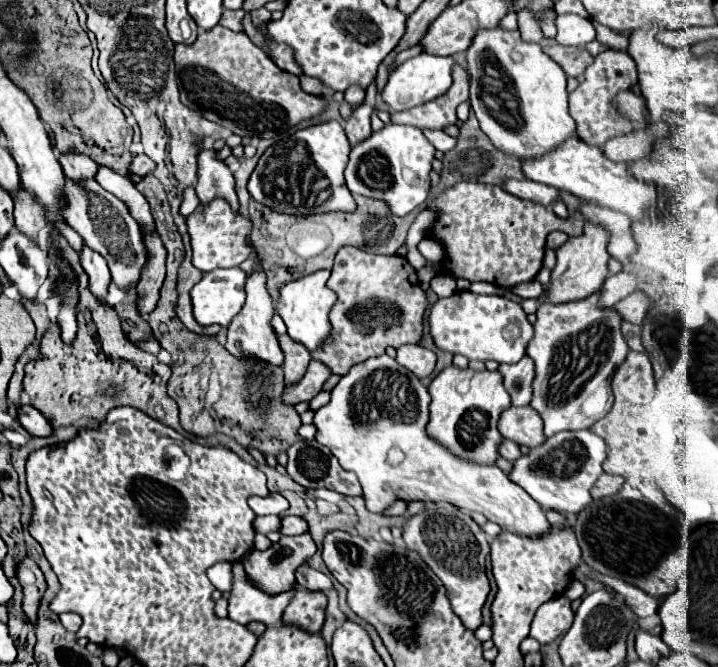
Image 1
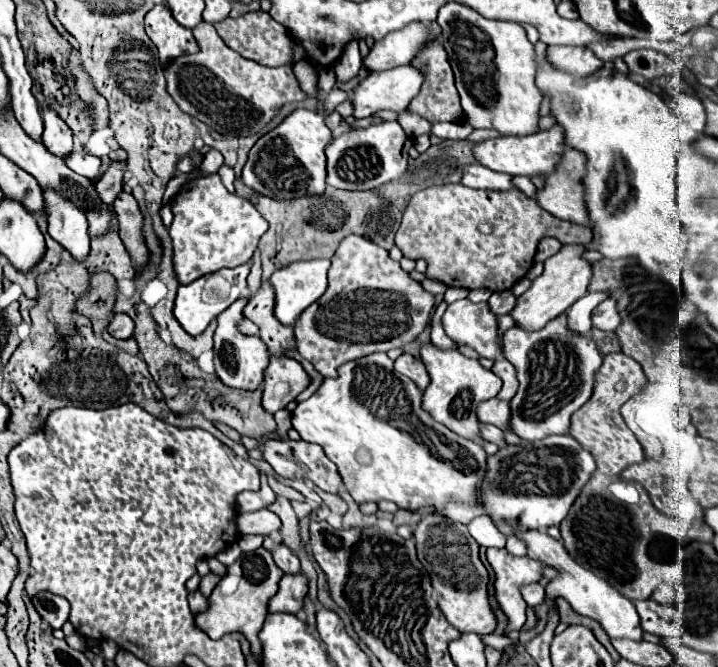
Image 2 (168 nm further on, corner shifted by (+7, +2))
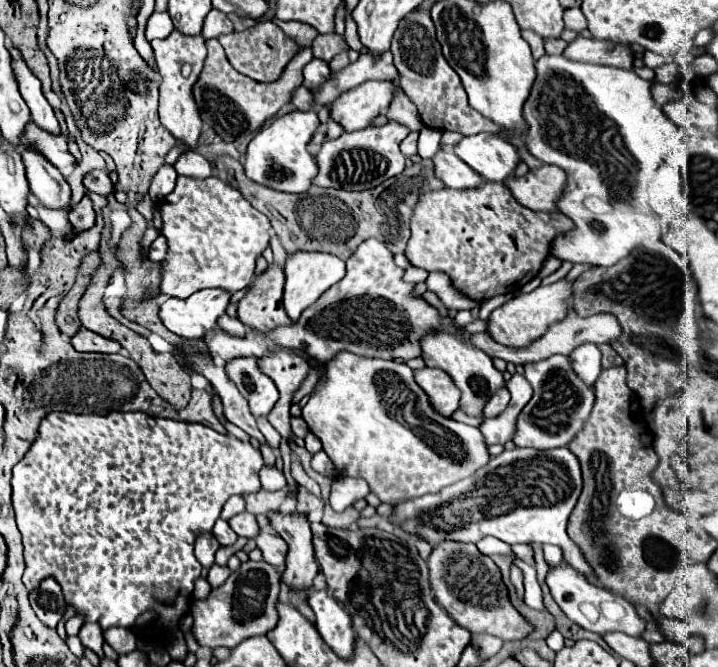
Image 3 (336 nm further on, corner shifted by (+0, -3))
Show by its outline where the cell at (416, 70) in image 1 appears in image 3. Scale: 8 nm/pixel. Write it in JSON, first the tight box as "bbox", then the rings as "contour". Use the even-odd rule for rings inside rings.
{"bbox":[328,81,394,131],"contour":[[[366,81],[354,89],[344,91],[338,99],[328,103],[330,119],[344,127],[344,131],[358,131],[372,123],[380,113],[386,113],[394,95],[392,81]]]}

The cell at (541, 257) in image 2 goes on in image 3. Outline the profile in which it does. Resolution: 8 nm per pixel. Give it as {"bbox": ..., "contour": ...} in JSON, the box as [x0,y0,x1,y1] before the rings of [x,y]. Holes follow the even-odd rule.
{"bbox":[538,257,562,279],"contour":[[[548,257],[548,259],[544,261],[544,265],[542,265],[542,269],[540,269],[538,277],[540,277],[540,279],[544,279],[544,277],[552,275],[552,273],[554,273],[556,269],[560,269],[560,265],[562,265],[562,261],[560,261],[560,259],[554,259],[554,257]]]}

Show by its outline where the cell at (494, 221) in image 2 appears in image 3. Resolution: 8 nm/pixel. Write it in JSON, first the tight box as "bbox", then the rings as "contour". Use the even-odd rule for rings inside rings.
{"bbox":[406,183,572,303],"contour":[[[482,183],[474,189],[458,191],[444,187],[438,191],[422,193],[414,207],[410,229],[412,237],[406,247],[408,261],[414,267],[422,267],[426,271],[444,271],[460,293],[482,303],[496,295],[516,293],[522,285],[532,281],[538,275],[544,259],[548,257],[554,237],[570,231],[572,221],[560,211],[538,213],[520,207],[512,193],[508,193],[508,187],[502,183]]]}

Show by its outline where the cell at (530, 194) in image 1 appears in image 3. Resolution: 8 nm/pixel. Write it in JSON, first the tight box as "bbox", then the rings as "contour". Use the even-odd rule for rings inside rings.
{"bbox":[434,149,484,189],"contour":[[[440,149],[434,157],[434,175],[436,179],[440,179],[446,187],[450,189],[472,189],[484,183],[484,179],[480,179],[480,175],[476,175],[476,171],[472,171],[460,157],[456,157],[446,149]]]}

